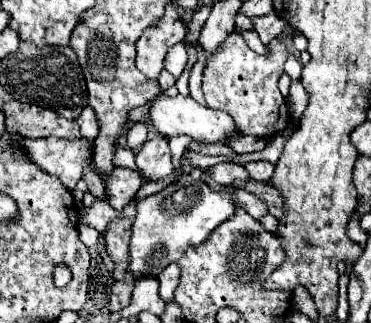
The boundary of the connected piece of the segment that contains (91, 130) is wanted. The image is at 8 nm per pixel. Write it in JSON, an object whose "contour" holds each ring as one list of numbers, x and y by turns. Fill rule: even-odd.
{"contour":[[86,106,86,108,82,110,82,114,78,116,76,122,78,122,78,126,80,126,82,136,84,136,88,142,92,142,92,140,98,136,98,120,96,120,96,116,94,116,94,112,92,112,90,106]]}

